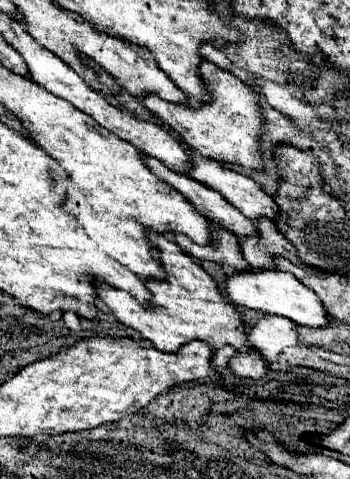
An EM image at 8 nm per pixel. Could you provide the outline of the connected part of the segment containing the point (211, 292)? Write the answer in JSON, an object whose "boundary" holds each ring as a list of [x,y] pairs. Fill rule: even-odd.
{"boundary":[[[150,235],[150,241],[158,245],[162,267],[168,273],[168,281],[154,281],[154,279],[146,281],[148,289],[152,291],[152,307],[142,309],[142,305],[138,305],[138,301],[134,301],[130,293],[110,289],[108,285],[102,285],[102,283],[98,285],[100,301],[114,313],[114,317],[120,323],[140,331],[144,339],[152,341],[164,353],[174,353],[192,339],[208,343],[212,351],[218,351],[224,345],[230,345],[236,349],[236,355],[228,361],[230,371],[236,377],[262,379],[270,365],[246,339],[246,327],[242,319],[244,313],[240,313],[238,307],[226,303],[216,281],[198,263],[194,263],[186,253],[182,253],[182,249],[176,243],[168,241],[162,235]]]}

